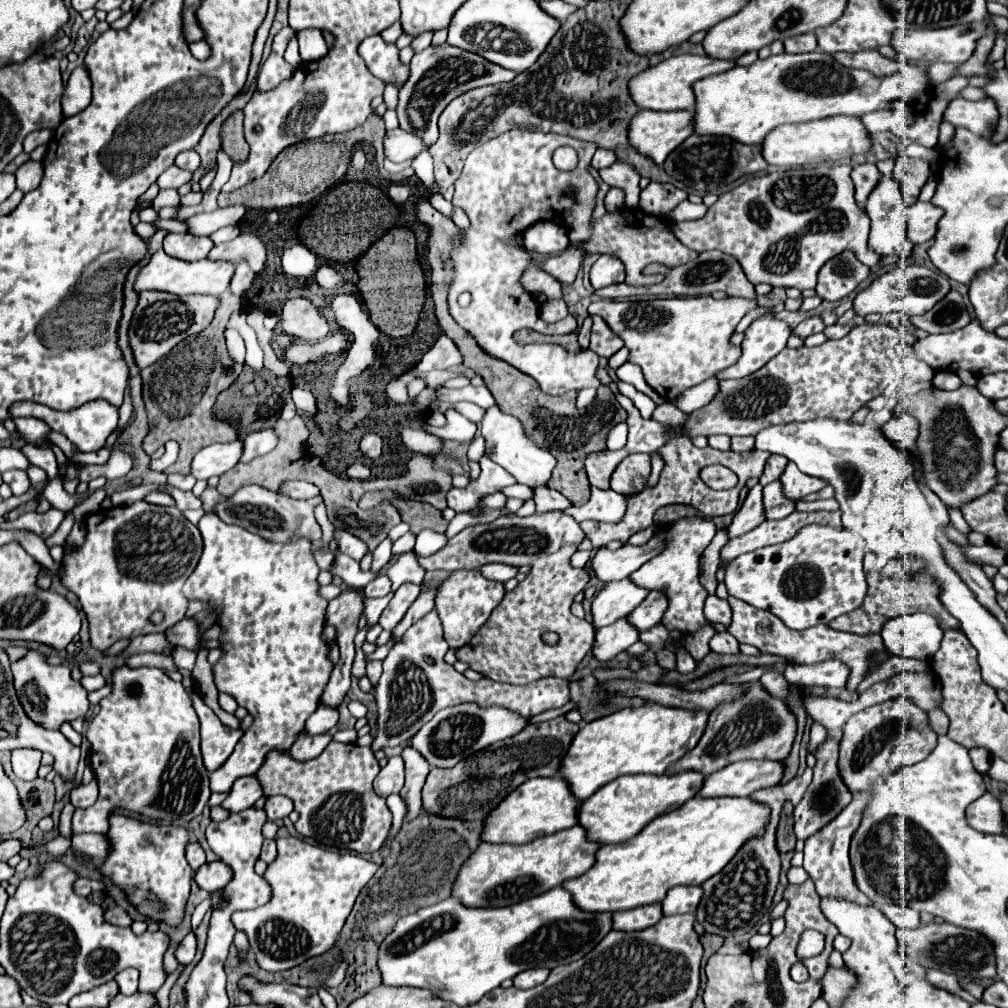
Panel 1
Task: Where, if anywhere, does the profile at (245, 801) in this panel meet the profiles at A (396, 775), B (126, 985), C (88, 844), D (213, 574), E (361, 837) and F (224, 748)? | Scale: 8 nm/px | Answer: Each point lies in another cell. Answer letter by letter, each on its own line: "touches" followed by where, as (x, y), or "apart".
A: apart
B: apart
C: apart
D: touches (238, 779)
E: touches (260, 784)
F: apart

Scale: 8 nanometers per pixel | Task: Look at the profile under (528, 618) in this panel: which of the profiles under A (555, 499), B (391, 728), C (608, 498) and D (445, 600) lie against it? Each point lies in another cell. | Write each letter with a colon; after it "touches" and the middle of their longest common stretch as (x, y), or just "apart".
A: touches (549, 511)
B: touches (528, 682)
C: touches (571, 516)
D: touches (484, 624)

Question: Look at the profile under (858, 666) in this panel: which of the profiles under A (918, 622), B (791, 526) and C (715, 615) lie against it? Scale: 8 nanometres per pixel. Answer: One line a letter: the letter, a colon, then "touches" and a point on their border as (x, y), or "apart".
A: touches (881, 641)
B: apart
C: touches (731, 612)

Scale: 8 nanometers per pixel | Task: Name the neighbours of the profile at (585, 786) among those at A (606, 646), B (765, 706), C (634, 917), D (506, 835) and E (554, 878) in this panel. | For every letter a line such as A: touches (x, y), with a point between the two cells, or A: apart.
A: apart
B: touches (692, 748)
C: apart
D: touches (569, 787)
E: apart

